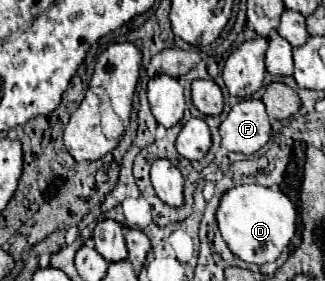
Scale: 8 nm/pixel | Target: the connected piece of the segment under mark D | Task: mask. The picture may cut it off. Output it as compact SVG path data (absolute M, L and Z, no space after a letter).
M239 185L229 189L217 209L217 223L231 253L245 263L263 265L275 261L297 231L297 211L281 191L261 185Z

